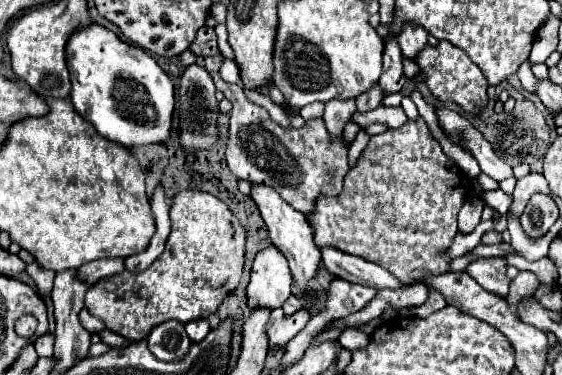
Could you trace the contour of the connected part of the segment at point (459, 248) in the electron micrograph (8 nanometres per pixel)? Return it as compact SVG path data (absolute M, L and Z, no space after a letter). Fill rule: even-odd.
M501 216L500 218L497 219L497 222L493 221L492 219L480 222L480 224L470 234L464 235L461 232L457 232L454 242L452 243L450 248L446 251L446 257L455 259L457 257L463 256L480 243L481 237L487 231L494 230L497 231L498 233L502 233L506 229L507 229L506 216L505 217Z

